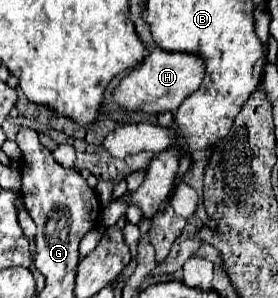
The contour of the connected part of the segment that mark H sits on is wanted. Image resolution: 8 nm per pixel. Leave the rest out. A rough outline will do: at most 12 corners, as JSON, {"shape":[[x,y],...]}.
{"shape":[[155,47],[115,89],[127,111],[175,113],[203,81],[193,53]]}

